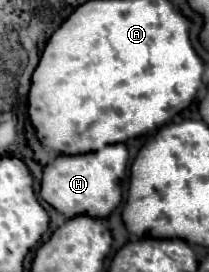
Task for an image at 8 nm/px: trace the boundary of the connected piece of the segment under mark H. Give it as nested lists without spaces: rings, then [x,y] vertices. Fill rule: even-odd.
[[[111,144],[103,150],[77,156],[57,156],[53,164],[43,168],[41,198],[67,220],[75,216],[107,218],[121,202],[121,178],[127,168],[125,144]]]

